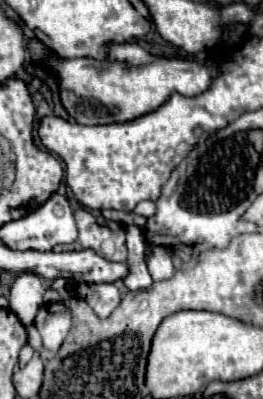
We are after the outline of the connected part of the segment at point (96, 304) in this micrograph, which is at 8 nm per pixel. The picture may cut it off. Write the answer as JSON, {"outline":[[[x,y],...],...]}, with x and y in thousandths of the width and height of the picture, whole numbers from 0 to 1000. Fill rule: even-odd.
{"outline":[[[426,709],[335,714],[335,754],[373,794],[411,794],[456,764],[456,729]]]}

